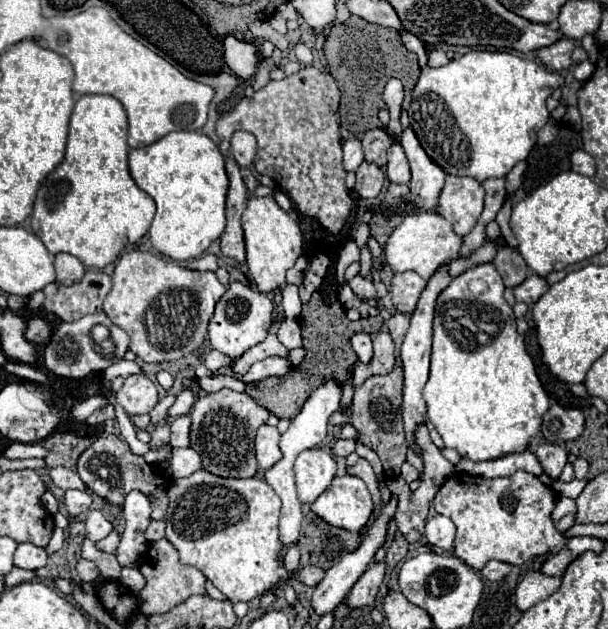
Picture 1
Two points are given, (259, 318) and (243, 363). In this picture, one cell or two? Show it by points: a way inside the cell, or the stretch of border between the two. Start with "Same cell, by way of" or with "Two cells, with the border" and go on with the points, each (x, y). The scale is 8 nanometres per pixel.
Two cells, with the border (234, 361), (238, 360), (254, 345), (264, 341), (267, 337), (268, 329), (273, 323), (275, 310)

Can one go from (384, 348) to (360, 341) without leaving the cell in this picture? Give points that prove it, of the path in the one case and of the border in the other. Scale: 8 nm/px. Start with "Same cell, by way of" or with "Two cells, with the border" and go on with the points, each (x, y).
Two cells, with the border (362, 366), (367, 364), (367, 362), (370, 362), (370, 359), (373, 355), (373, 341), (371, 333)

